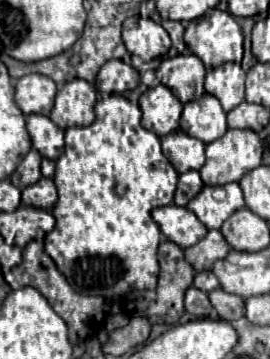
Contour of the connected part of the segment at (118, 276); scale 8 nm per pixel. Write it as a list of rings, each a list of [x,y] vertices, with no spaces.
[[[111,94],[100,99],[94,111],[96,119],[92,125],[66,129],[66,149],[56,161],[54,173],[58,201],[52,215],[56,217],[56,227],[46,235],[46,253],[78,293],[114,299],[130,293],[136,285],[138,289],[156,287],[160,229],[152,221],[150,211],[160,205],[172,205],[178,173],[164,157],[160,139],[140,125],[142,113],[137,101],[121,94]]]

